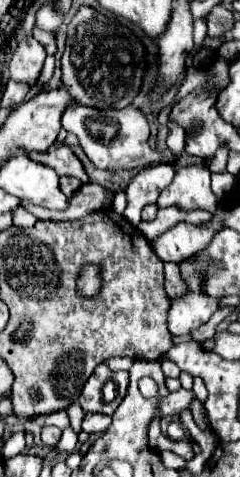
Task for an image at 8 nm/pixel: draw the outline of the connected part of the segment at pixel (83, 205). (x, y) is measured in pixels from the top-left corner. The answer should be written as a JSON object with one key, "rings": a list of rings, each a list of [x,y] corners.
{"rings":[[[87,182],[69,198],[69,206],[63,211],[48,210],[47,208],[40,210],[40,206],[29,204],[27,200],[21,200],[21,206],[27,208],[37,219],[66,221],[77,220],[91,212],[103,210],[111,202],[113,202],[113,192],[109,188]]]}

